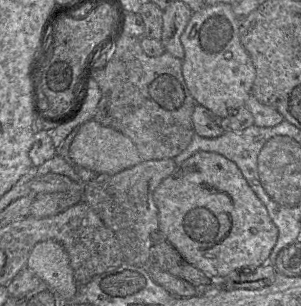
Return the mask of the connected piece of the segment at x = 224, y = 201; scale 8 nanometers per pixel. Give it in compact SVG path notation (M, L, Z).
M207 151L193 154L161 182L154 192L154 201L159 213L158 230L188 263L214 280L225 280L239 268L259 267L268 263L278 239L278 228L238 166L226 157Z

